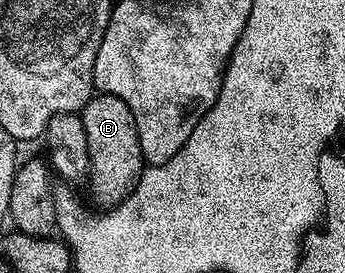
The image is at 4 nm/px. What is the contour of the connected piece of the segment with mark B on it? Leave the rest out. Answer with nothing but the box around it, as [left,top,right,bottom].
[80,92,146,208]

